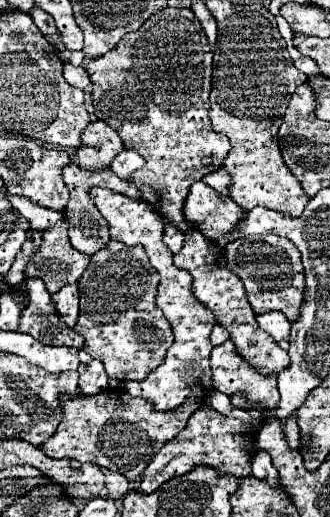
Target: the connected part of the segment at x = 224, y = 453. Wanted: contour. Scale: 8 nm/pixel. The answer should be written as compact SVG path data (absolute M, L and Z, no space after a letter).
M244 392L232 394L230 396L230 404L234 408L246 410L250 414L250 422L242 422L238 418L222 416L220 412L212 410L212 406L208 406L208 404L200 406L190 416L184 432L178 438L170 440L166 446L162 446L162 450L148 464L148 468L142 474L140 492L152 494L160 484L164 484L164 482L168 482L168 480L172 480L176 476L192 472L194 466L208 466L208 468L214 468L220 474L232 474L236 478L248 476L250 474L250 460L252 460L252 456L248 452L248 446L252 442L256 442L256 434L258 434L260 426L264 426L266 418L264 418L262 408L258 404L246 400Z

